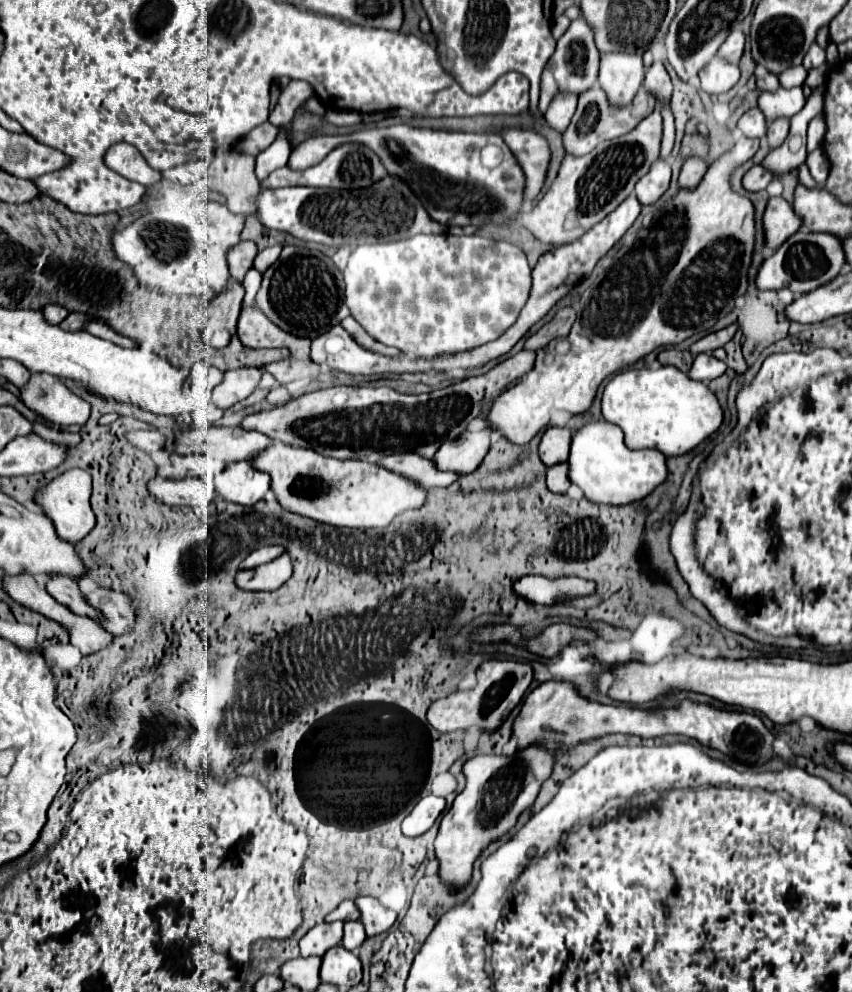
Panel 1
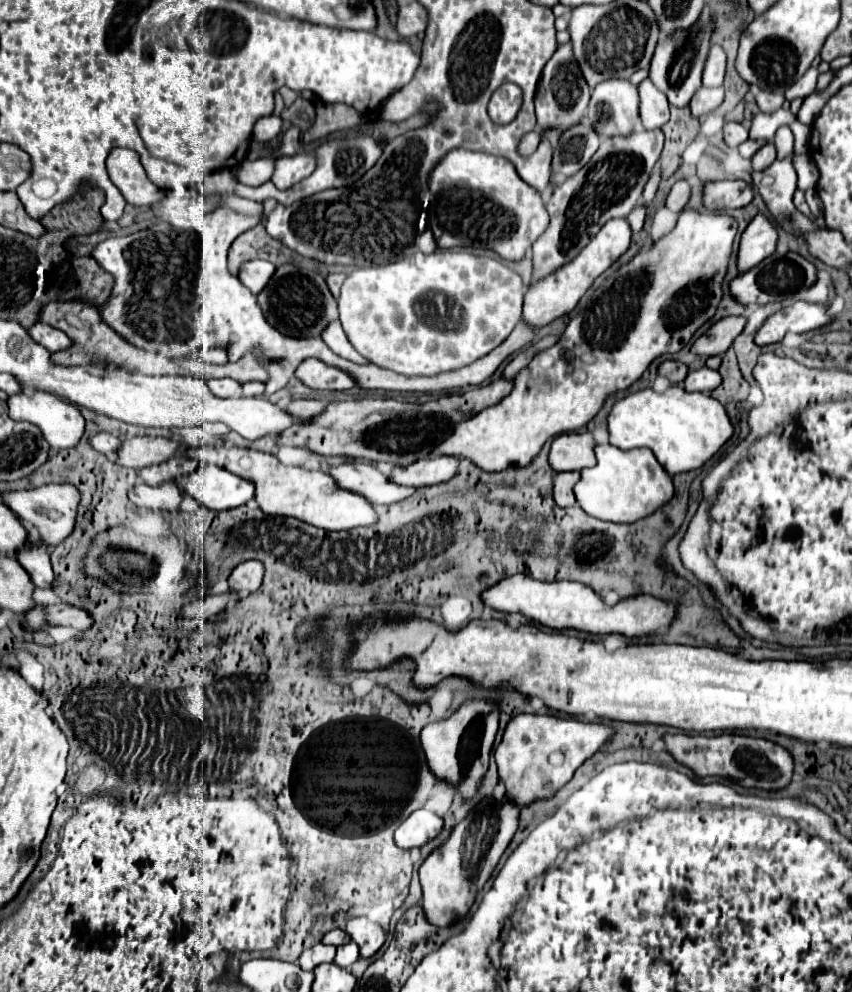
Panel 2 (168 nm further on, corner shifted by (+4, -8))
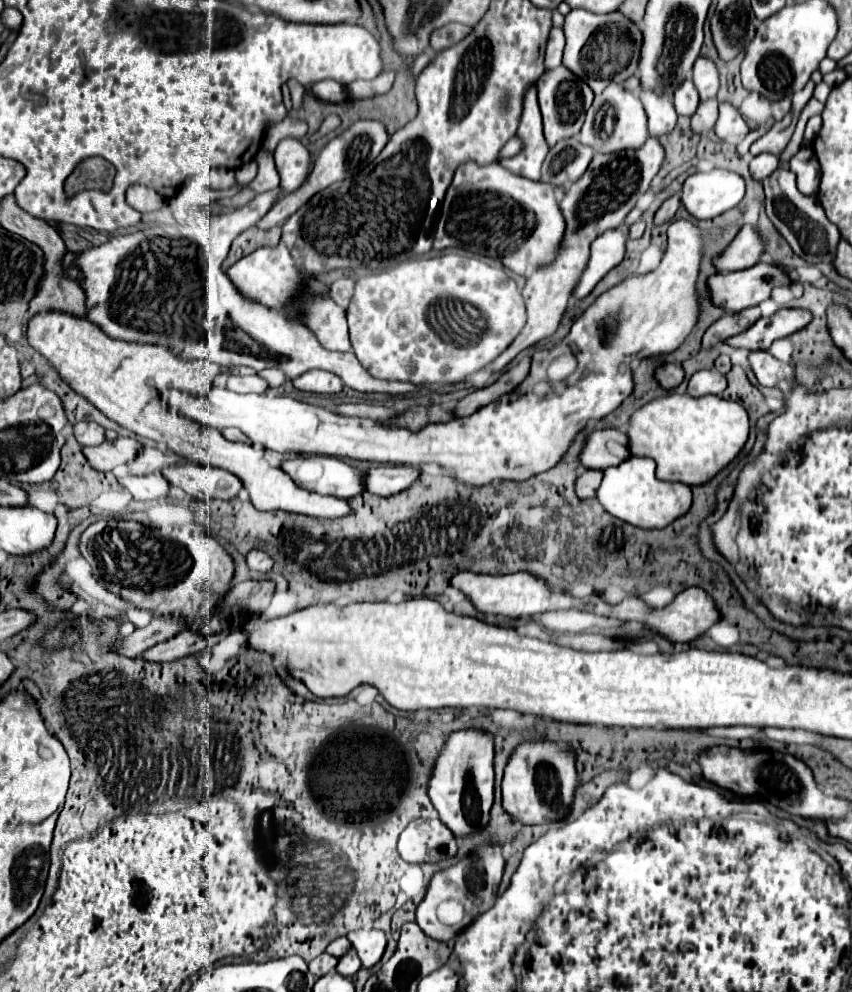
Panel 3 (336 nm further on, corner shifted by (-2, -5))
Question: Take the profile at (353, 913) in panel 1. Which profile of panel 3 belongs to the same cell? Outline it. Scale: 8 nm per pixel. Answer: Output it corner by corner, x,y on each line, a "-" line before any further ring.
336,938
334,942
330,942
328,944
328,948
326,948
326,952
328,954
332,954
332,956
336,956
336,958
342,958
346,952
350,952
352,950
352,946
348,944
348,938

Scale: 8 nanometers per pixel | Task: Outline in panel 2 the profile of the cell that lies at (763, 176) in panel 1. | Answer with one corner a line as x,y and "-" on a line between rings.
712,181
704,187
704,205
708,209
738,209
746,207
754,199
750,183
736,181

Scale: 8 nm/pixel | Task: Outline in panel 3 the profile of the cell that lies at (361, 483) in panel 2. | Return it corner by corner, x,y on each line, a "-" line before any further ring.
306,456
280,462
280,468
300,486
316,494
352,498
364,492
362,474
338,458

